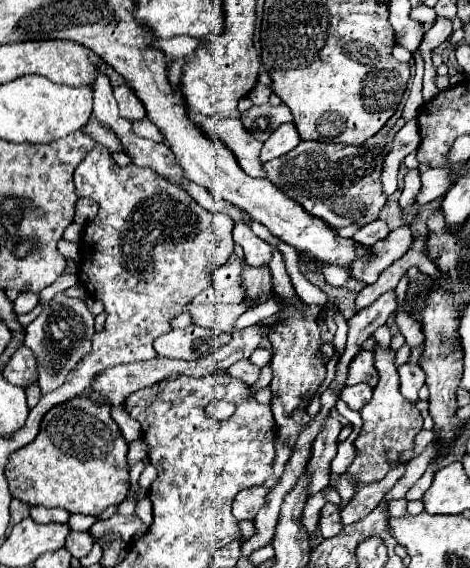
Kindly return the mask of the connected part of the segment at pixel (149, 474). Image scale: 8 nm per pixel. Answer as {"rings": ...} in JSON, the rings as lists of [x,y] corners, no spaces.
{"rings":[[[147,460],[145,462],[145,470],[143,470],[143,474],[141,474],[141,478],[139,478],[139,482],[141,482],[141,488],[143,490],[147,490],[149,486],[151,486],[151,482],[155,480],[155,476],[157,476],[157,468]]]}

